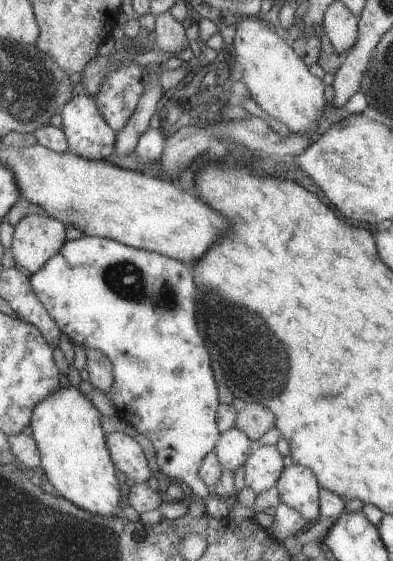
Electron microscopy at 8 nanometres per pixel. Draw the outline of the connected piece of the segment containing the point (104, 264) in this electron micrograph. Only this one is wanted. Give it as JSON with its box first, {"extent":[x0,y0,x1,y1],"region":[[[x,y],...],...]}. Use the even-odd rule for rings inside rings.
{"extent":[29,236,221,500],"region":[[[83,236],[77,240],[66,240],[56,255],[29,277],[29,282],[64,335],[82,349],[99,349],[109,359],[113,380],[103,394],[114,407],[119,420],[124,419],[130,429],[152,443],[159,473],[188,485],[192,499],[203,500],[210,493],[200,479],[199,465],[204,456],[213,451],[221,432],[216,423],[219,399],[212,361],[195,320],[197,297],[190,266],[108,238]]]}

